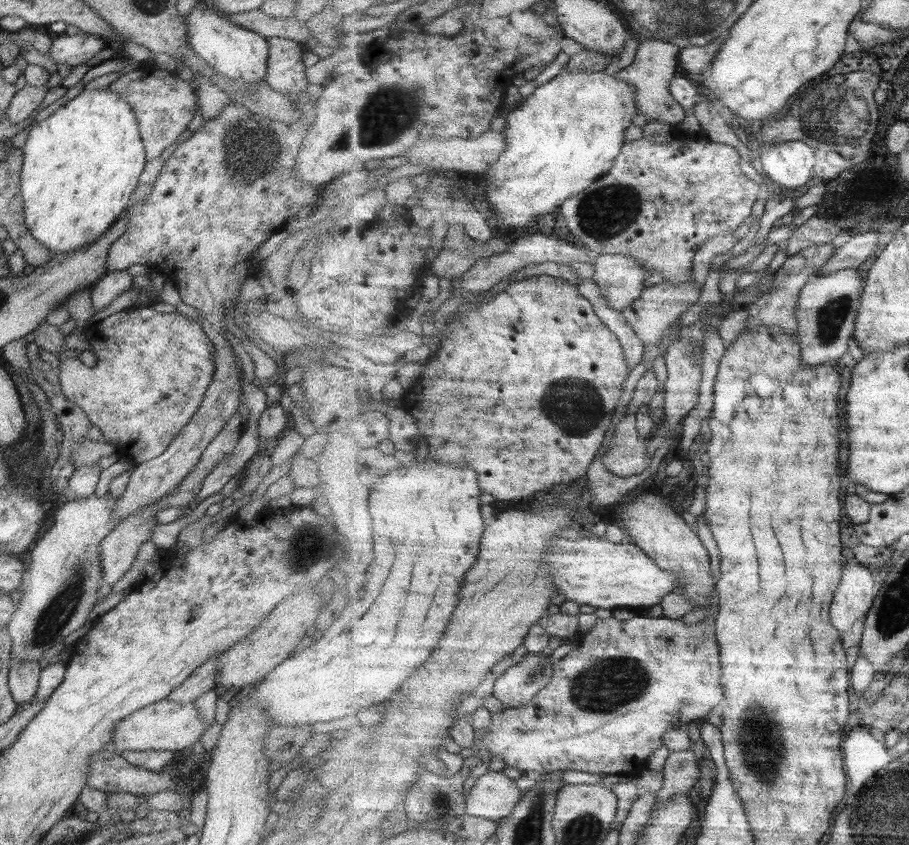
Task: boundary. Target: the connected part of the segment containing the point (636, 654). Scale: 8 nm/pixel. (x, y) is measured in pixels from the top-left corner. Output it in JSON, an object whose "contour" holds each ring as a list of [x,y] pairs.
{"contour":[[[645,615],[626,621],[620,621],[614,617],[605,620],[600,619],[593,630],[582,637],[578,647],[556,663],[555,675],[548,688],[542,690],[528,706],[504,708],[502,711],[493,713],[490,726],[484,733],[478,735],[483,735],[482,741],[485,743],[485,748],[491,752],[492,757],[499,756],[507,766],[517,768],[532,776],[544,776],[557,770],[593,772],[608,776],[612,772],[622,772],[622,756],[630,758],[636,764],[642,764],[642,768],[649,769],[652,752],[666,745],[665,736],[668,732],[681,729],[684,725],[696,720],[707,718],[708,714],[726,698],[726,690],[722,686],[722,678],[724,678],[722,651],[716,630],[716,623],[686,624],[684,620],[671,620],[664,616],[651,618]]]}

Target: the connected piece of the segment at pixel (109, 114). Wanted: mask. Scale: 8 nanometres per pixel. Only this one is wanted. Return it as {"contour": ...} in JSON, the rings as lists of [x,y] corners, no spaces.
{"contour":[[[108,88],[86,90],[65,106],[60,106],[46,120],[30,126],[28,134],[23,146],[21,172],[26,226],[36,240],[51,250],[52,255],[74,252],[92,244],[130,206],[148,161],[134,110]]]}

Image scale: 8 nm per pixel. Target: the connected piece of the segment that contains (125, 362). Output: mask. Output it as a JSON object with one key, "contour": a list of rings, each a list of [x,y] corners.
{"contour":[[[152,303],[149,305],[134,305],[123,311],[114,313],[110,317],[106,317],[100,322],[88,324],[83,328],[83,333],[86,334],[87,340],[89,339],[91,348],[89,351],[92,352],[98,359],[98,363],[94,367],[87,367],[86,364],[82,363],[82,360],[71,360],[68,358],[61,358],[61,389],[64,396],[71,400],[73,403],[78,404],[82,407],[82,410],[87,414],[88,420],[93,426],[97,426],[102,432],[102,437],[108,439],[110,442],[118,444],[120,450],[120,457],[128,458],[134,462],[140,464],[144,461],[149,461],[154,457],[160,456],[166,447],[172,442],[172,439],[182,430],[186,424],[189,423],[192,415],[198,410],[198,407],[203,401],[206,389],[209,387],[210,381],[213,379],[213,372],[215,369],[213,342],[210,337],[196,324],[196,322],[188,317],[172,311],[168,313],[162,313],[156,311],[152,307]]]}

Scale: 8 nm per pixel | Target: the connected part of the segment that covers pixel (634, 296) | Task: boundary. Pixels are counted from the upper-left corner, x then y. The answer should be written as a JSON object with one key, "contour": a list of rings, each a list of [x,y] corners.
{"contour":[[[625,254],[597,255],[595,259],[595,282],[598,283],[609,300],[609,305],[623,311],[630,308],[639,298],[644,296],[647,280],[650,275],[647,266],[635,256]]]}

